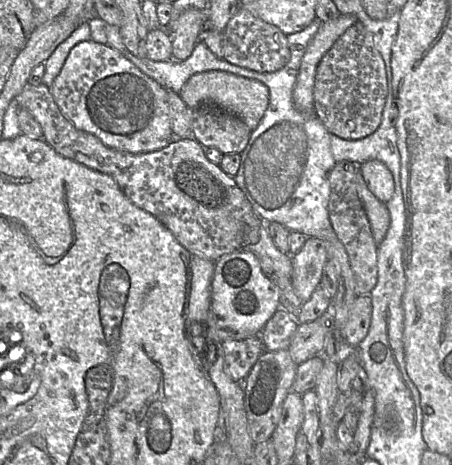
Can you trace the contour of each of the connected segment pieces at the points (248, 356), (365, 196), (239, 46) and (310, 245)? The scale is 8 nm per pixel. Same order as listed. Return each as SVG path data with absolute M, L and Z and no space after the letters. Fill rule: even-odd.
M259 334L243 340L226 340L222 347L225 370L234 381L244 381L264 351Z
M360 181L360 185L358 183L358 194L368 217L373 238L378 248L389 229L389 212L386 205L370 192L364 181Z
M239 7L222 31L223 58L230 64L259 73L275 72L290 59L290 50L285 35L278 27L254 16Z
M307 237L302 248L292 256L291 284L302 303L305 303L319 286L326 263L326 243L318 237Z

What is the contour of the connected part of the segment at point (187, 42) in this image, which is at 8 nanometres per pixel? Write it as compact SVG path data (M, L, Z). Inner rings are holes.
M190 8L183 11L174 21L171 19L166 27L172 42L172 58L183 61L188 58L200 39L200 33L206 28L206 11Z

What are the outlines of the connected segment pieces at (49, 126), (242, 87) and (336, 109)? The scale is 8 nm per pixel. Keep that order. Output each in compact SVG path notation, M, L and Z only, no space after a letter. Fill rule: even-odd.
M26 84L14 100L21 109L27 110L36 119L42 128L43 140L59 155L111 176L134 205L156 217L191 255L217 261L222 256L241 251L259 240L260 229L266 223L253 210L234 177L227 175L219 165L209 161L205 156L205 147L194 138L174 140L157 151L131 154L109 148L96 136L78 130L63 116L49 88L43 84Z
M224 71L194 74L178 94L190 109L195 109L205 103L213 104L238 117L251 131L260 123L269 101L268 89L261 82Z
M355 23L334 43L319 62L313 88L313 114L331 135L346 140L364 138L381 124L388 94L386 68L373 35Z

